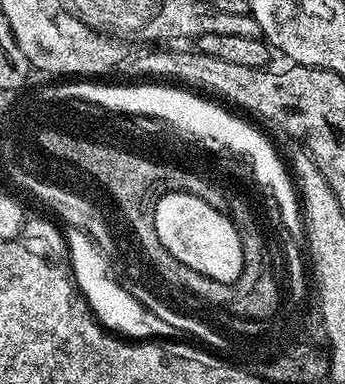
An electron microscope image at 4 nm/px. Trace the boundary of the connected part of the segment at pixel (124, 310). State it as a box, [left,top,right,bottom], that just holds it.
[65,228,176,341]

